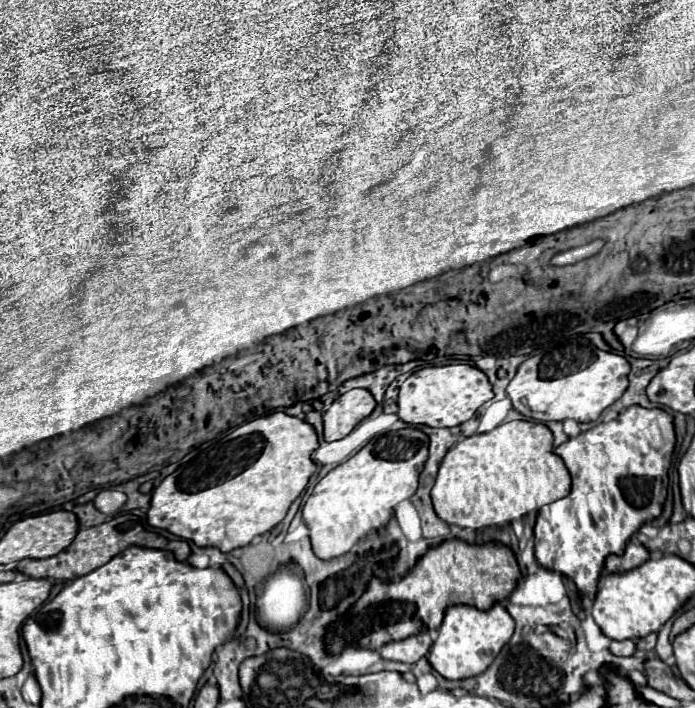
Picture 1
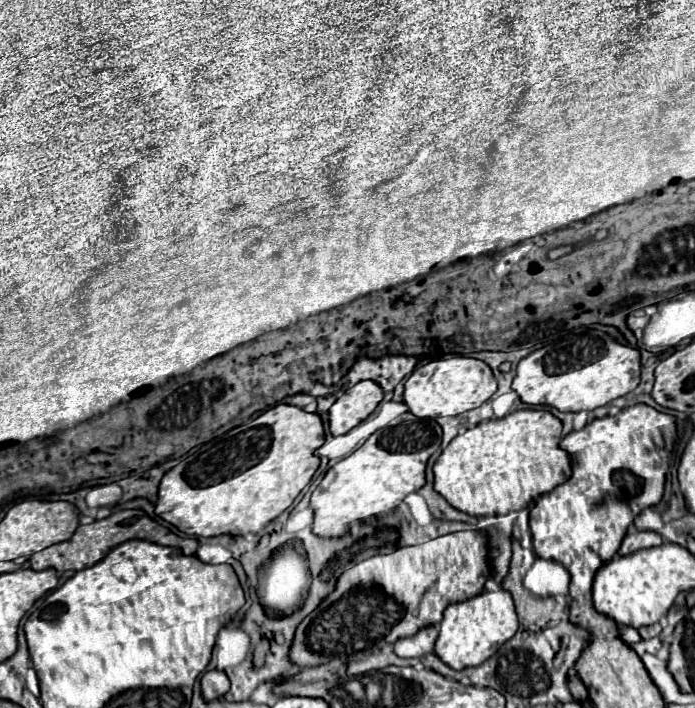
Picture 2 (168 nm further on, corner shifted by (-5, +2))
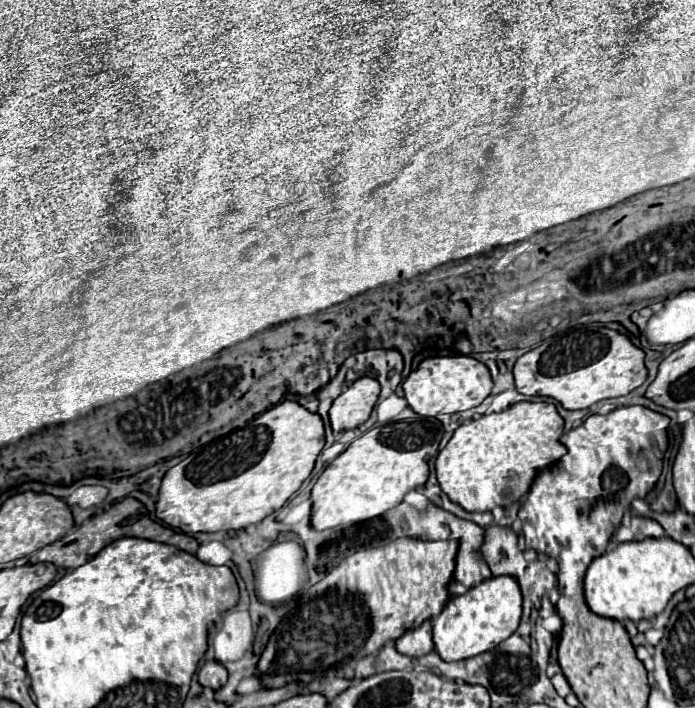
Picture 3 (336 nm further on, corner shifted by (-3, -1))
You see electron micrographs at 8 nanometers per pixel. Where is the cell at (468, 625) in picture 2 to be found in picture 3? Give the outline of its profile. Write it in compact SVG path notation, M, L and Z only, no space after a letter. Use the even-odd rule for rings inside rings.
M511 576L491 578L461 596L453 596L443 612L431 620L433 624L433 642L437 654L445 662L467 660L479 656L499 642L507 640L519 626L521 620L521 590L517 580Z

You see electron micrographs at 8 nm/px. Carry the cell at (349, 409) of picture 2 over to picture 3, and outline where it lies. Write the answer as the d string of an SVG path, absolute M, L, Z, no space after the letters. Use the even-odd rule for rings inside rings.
M371 376L357 378L339 398L333 400L329 410L331 428L335 434L343 430L353 430L367 422L371 410L379 398L379 382Z

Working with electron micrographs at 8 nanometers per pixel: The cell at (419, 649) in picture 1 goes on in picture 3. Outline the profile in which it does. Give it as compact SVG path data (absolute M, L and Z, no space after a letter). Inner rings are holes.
M423 622L419 628L407 630L397 642L395 648L399 654L405 654L409 658L421 658L433 650L433 632L431 632L431 622Z

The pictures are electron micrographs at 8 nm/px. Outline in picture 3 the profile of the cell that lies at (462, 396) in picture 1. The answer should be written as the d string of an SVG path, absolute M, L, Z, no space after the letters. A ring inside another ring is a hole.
M471 356L427 358L403 382L405 400L409 402L409 408L419 416L453 414L475 408L491 394L491 388L493 388L493 380L487 366Z

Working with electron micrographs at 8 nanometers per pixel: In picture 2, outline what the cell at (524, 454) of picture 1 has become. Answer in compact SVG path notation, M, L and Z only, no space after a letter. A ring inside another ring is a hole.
M519 409L501 419L489 419L479 423L465 433L459 433L439 455L435 471L435 491L439 491L449 505L455 509L485 517L485 515L505 515L527 507L533 499L543 493L549 493L553 487L561 485L571 475L569 453L559 447L561 441L561 421L541 409Z

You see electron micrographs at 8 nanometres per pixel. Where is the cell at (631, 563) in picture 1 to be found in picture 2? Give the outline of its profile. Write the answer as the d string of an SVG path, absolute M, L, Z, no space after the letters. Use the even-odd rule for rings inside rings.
M631 531L631 533L625 535L619 553L629 555L633 551L639 551L639 549L645 549L645 547L655 547L655 545L661 545L661 543L663 543L663 537L655 531Z

